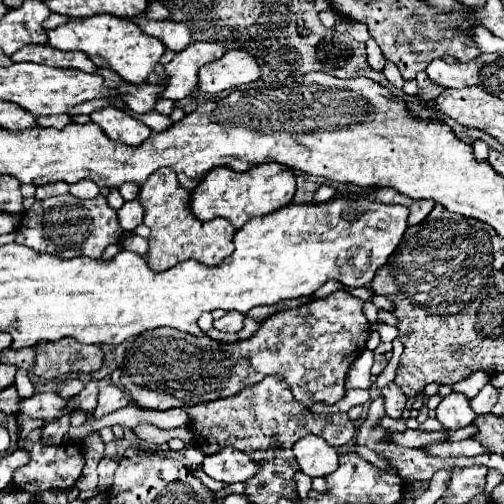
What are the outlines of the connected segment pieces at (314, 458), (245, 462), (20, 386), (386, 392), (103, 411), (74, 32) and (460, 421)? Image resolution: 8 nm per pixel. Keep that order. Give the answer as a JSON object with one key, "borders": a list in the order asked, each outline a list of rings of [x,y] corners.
{"borders":[[[[311,434],[299,438],[297,444],[293,444],[293,454],[307,476],[327,476],[337,470],[337,450],[323,438]]],[[[225,448],[217,454],[205,456],[203,460],[203,470],[215,480],[233,484],[233,482],[245,482],[253,474],[259,472],[259,462],[251,460],[247,454],[241,450]]],[[[19,370],[15,377],[15,387],[21,399],[29,398],[35,393],[35,387],[31,383],[28,373],[25,370]]],[[[391,382],[383,388],[383,398],[385,398],[385,410],[387,410],[387,416],[389,418],[401,418],[401,412],[405,408],[405,402],[407,402],[407,396],[403,396],[397,386]]],[[[101,380],[99,382],[99,404],[97,404],[93,416],[99,420],[119,408],[125,408],[127,404],[129,404],[129,396],[123,390],[119,390],[109,380]]],[[[99,14],[91,18],[75,18],[67,24],[49,30],[49,46],[57,50],[81,50],[85,52],[95,66],[99,68],[111,68],[115,70],[125,82],[141,84],[145,78],[153,72],[153,68],[159,64],[159,58],[165,52],[165,46],[159,38],[153,38],[129,18],[119,18],[113,14]]],[[[461,392],[447,394],[437,406],[437,420],[445,426],[445,430],[457,430],[469,426],[475,420],[469,398]]]]}

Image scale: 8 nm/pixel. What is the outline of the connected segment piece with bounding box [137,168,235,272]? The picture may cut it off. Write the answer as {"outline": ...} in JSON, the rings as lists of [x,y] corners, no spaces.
{"outline":[[[159,168],[157,172],[153,172],[137,194],[137,200],[145,210],[143,222],[151,228],[147,264],[153,272],[163,272],[189,258],[195,258],[197,262],[207,266],[215,266],[233,252],[231,238],[235,234],[235,226],[227,218],[213,218],[209,222],[197,220],[187,210],[187,198],[189,192],[179,186],[171,168]]]}

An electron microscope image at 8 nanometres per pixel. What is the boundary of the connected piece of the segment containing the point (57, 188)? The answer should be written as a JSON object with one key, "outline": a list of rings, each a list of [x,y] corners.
{"outline":[[[67,182],[43,184],[43,186],[37,186],[35,200],[45,200],[45,198],[49,198],[49,196],[57,196],[57,194],[65,194],[65,192],[69,192],[69,184],[67,184]]]}

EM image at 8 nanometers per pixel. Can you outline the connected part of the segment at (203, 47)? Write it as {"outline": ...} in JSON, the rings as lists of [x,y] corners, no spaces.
{"outline":[[[191,42],[165,66],[169,82],[165,84],[163,96],[171,100],[181,100],[189,96],[199,82],[199,68],[211,60],[221,58],[225,52],[227,50],[219,42]]]}

